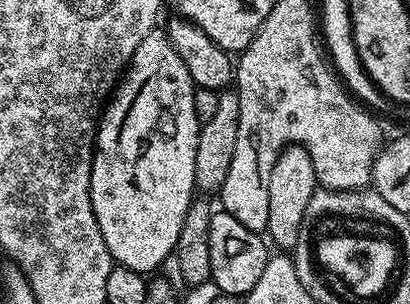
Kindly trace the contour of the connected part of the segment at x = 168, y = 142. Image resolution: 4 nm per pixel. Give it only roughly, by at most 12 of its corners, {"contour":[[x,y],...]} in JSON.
{"contour":[[143,37],[89,192],[116,266],[176,252],[195,198],[191,73]]}

